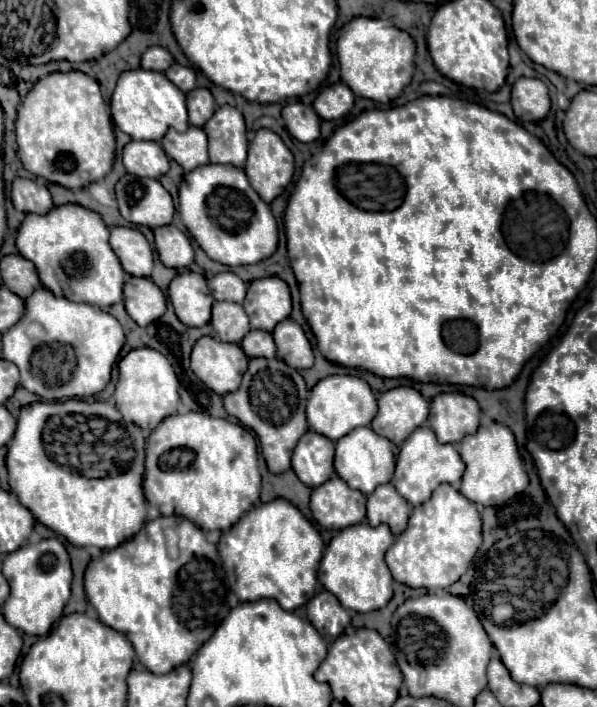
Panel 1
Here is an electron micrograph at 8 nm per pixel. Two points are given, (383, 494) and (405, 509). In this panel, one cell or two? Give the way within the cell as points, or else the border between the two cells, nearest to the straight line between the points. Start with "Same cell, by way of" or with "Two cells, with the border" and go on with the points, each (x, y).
Same cell, by way of (393, 494)

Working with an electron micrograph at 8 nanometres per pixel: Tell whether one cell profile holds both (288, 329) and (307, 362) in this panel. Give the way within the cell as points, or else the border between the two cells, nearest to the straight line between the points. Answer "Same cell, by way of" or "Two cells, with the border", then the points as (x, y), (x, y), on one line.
Same cell, by way of (299, 343)

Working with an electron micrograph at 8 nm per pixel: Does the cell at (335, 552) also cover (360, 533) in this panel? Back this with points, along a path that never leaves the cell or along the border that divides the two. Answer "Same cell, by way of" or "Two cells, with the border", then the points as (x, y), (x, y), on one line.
Same cell, by way of (351, 540)

